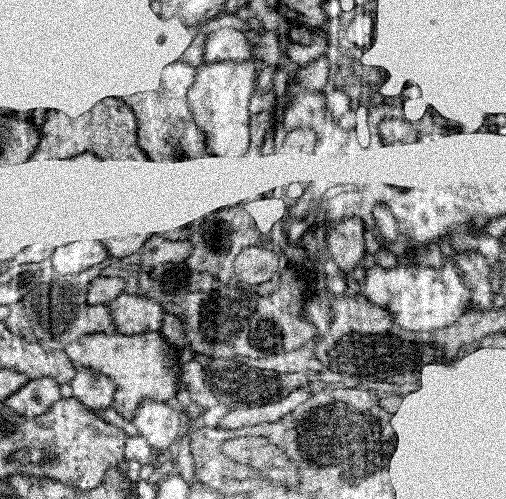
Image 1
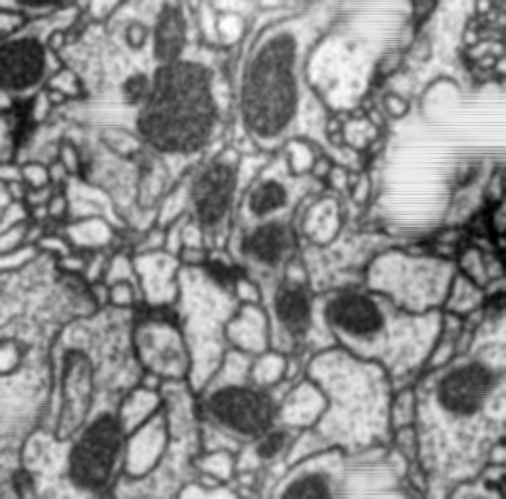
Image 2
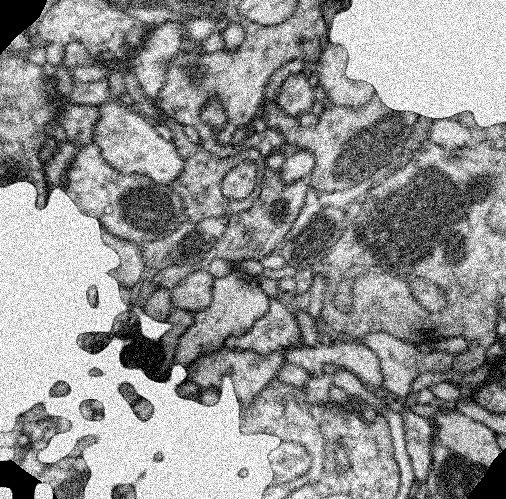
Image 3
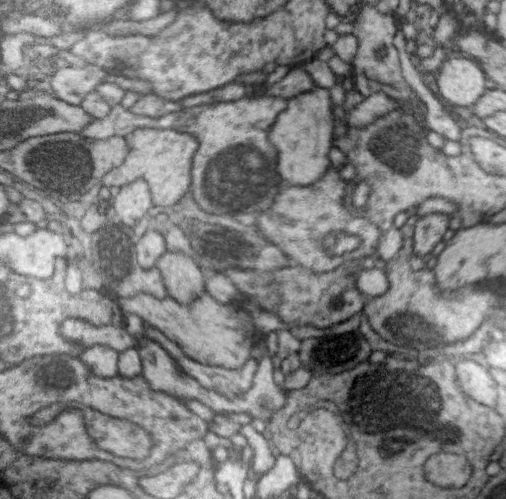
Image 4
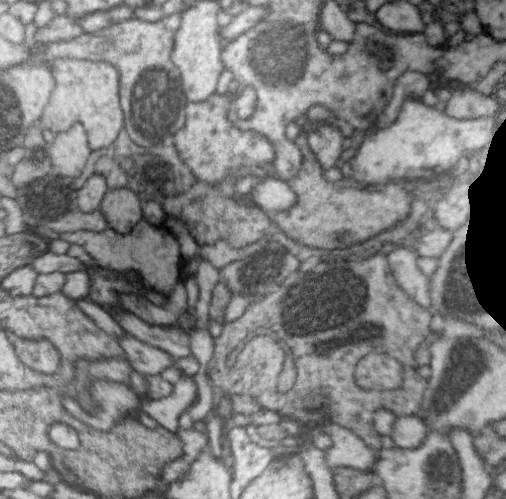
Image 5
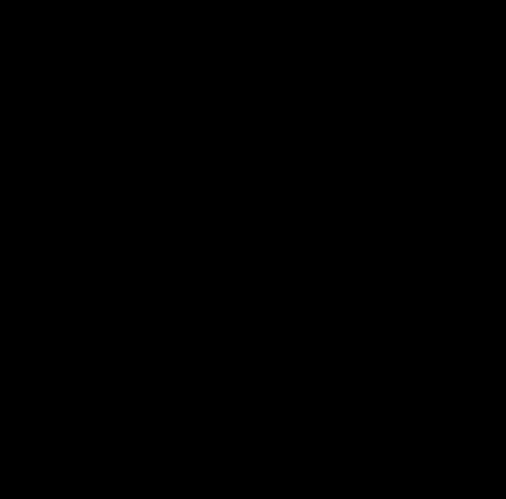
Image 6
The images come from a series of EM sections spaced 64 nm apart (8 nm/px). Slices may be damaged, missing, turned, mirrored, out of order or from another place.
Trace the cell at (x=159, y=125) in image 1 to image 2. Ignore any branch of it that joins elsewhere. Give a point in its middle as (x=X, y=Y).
(x=368, y=325)

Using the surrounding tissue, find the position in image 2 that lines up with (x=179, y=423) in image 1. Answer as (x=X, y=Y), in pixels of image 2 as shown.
(x=160, y=247)

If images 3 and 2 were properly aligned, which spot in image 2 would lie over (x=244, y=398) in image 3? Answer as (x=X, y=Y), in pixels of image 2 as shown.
(x=134, y=352)

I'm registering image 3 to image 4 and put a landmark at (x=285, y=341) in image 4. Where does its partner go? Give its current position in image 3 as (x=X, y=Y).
(x=273, y=262)

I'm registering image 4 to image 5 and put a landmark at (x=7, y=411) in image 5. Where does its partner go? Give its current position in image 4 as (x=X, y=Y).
(x=52, y=473)

